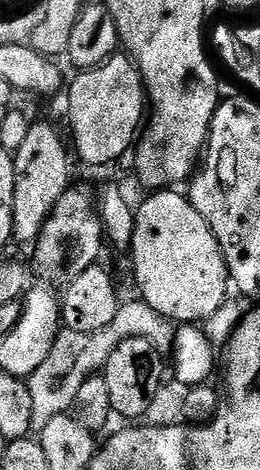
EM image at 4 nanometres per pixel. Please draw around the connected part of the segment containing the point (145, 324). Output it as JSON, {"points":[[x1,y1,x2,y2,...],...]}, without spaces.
{"points":[[144,301,136,302,122,302,115,313,115,321,99,329,99,333,75,333,64,329,59,332,47,361,43,361,43,365,39,365,39,369,35,369,35,373,31,373,27,380,31,389,34,428,40,429,54,417,70,414,75,396,79,394,83,381,87,381,87,377,104,372,105,363,111,357,111,353,115,353,115,349,123,341,131,337,143,337,149,339,157,351,172,352,174,324,159,313,155,313,151,305,147,305]]}

